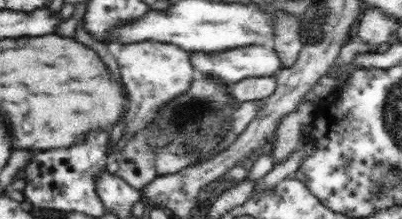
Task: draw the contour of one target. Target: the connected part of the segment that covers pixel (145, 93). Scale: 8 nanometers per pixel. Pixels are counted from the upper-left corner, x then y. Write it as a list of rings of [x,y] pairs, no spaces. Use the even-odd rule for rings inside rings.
[[[142,41],[121,45],[116,49],[115,59],[130,98],[122,132],[122,136],[128,135],[128,140],[152,123],[161,106],[186,92],[190,88],[190,82],[197,77],[188,51],[174,44]]]

